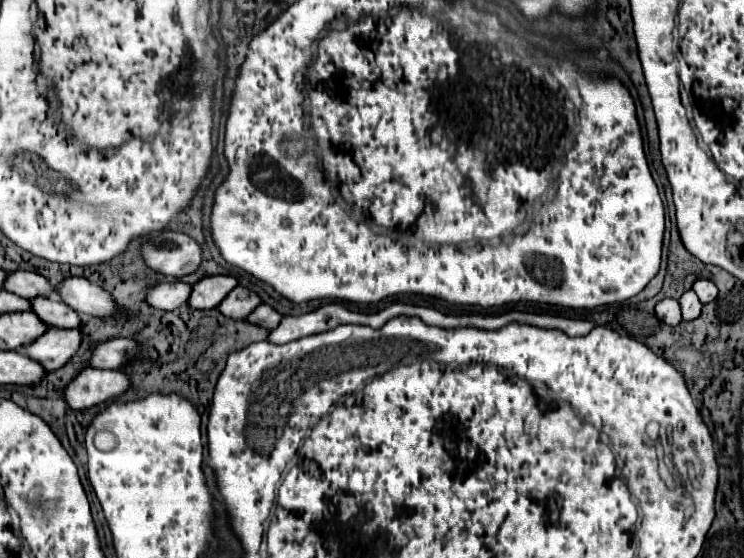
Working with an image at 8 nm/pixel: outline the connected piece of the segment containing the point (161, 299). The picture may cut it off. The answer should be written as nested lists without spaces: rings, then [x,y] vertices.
[[[176,281],[176,283],[160,283],[154,289],[148,291],[146,301],[156,307],[156,309],[164,309],[164,311],[172,311],[178,309],[180,305],[184,305],[190,297],[190,289],[192,285]]]

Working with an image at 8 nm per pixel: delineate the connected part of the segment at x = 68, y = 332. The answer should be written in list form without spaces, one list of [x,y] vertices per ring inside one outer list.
[[[50,327],[42,337],[32,345],[26,345],[22,351],[40,361],[48,371],[64,367],[80,349],[82,333],[78,329],[56,329]]]

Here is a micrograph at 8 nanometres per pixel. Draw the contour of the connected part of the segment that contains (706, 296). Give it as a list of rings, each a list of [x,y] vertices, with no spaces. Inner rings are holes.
[[[698,279],[694,283],[694,291],[696,291],[696,295],[700,297],[702,303],[710,303],[716,297],[716,293],[718,293],[716,285],[712,281],[708,281],[708,279]]]

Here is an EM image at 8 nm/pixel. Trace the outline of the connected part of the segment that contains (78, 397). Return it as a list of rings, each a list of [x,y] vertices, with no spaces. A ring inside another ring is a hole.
[[[86,367],[74,381],[70,381],[64,391],[64,399],[72,409],[88,409],[122,397],[128,387],[130,377],[126,377],[122,371]]]

